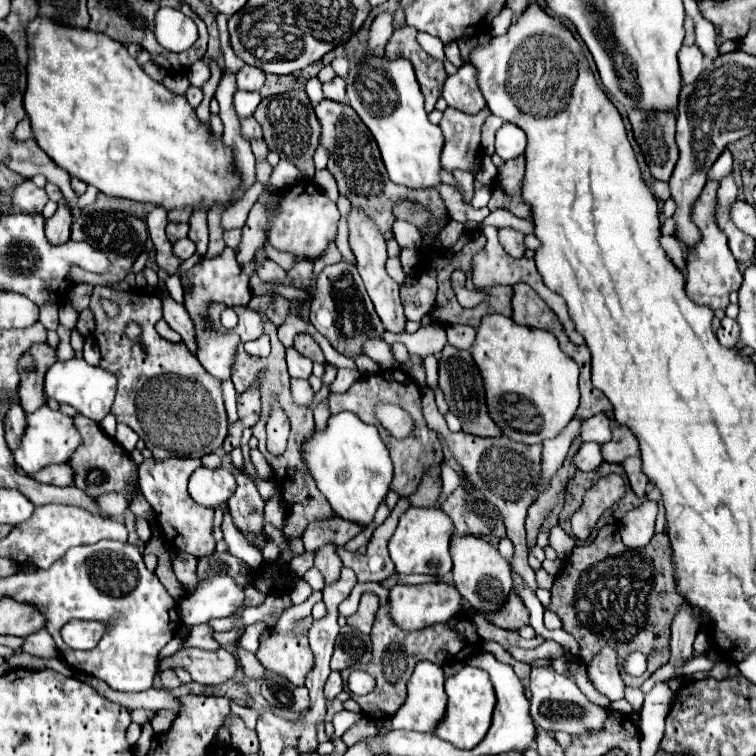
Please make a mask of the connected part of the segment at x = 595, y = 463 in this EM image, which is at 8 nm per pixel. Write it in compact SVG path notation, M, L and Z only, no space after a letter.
M586 442L580 446L580 452L576 452L574 456L574 464L578 470L582 472L590 472L596 470L602 464L602 456L600 456L600 444L596 442Z

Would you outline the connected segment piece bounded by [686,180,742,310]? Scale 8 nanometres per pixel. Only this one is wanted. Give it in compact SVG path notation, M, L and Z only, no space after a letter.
M708 180L704 190L702 190L702 204L698 202L698 208L694 208L694 224L700 228L700 240L688 248L686 254L686 264L688 264L688 274L686 274L686 294L690 300L696 304L704 304L712 310L716 308L726 308L728 306L728 296L732 290L738 290L742 284L742 274L738 270L738 264L726 244L726 236L716 224L716 192L720 188L720 182Z

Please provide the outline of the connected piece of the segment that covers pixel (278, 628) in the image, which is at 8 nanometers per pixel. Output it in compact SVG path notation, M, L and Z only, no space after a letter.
M314 592L314 598L308 598L306 602L302 602L300 606L292 606L290 610L286 610L282 614L282 618L278 620L278 624L274 628L266 628L264 634L260 636L260 648L256 652L256 658L264 664L266 670L278 674L278 676L284 676L288 678L292 684L296 686L302 686L304 684L304 678L306 674L312 670L314 666L314 658L312 658L312 650L308 646L308 636L306 634L296 634L294 632L294 626L304 620L306 616L310 616L312 612L312 606L322 600L322 592Z

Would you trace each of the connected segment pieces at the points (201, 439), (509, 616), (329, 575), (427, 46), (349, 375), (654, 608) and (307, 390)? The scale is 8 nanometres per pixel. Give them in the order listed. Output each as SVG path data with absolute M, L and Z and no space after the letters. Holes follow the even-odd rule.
M94 288L90 296L90 310L96 320L92 338L96 340L102 354L100 366L112 372L118 380L116 400L112 404L116 422L130 426L146 442L146 448L152 450L156 460L170 456L202 458L204 454L216 452L228 434L228 418L222 402L220 380L204 372L202 364L182 342L172 344L154 330L152 324L162 318L160 296L138 290L122 292L112 288ZM100 296L120 304L118 318L104 316L98 302ZM130 322L136 322L142 330L138 340L132 340L124 332ZM140 344L144 344L146 350L142 350Z
M512 592L504 604L504 608L500 608L500 612L492 612L492 616L484 616L488 622L506 628L506 630L516 630L524 624L528 624L528 610L524 606L524 602Z
M324 544L316 550L314 556L314 566L324 574L326 584L338 580L340 568L342 568L342 560L338 556L338 546L336 544Z
M418 34L418 42L420 42L420 46L432 56L432 58L436 58L436 60L444 60L444 52L442 52L442 42L440 40L436 40L436 38L430 38L428 34Z
M340 368L336 380L330 384L330 392L344 392L344 390L348 390L358 378L360 378L360 370Z
M616 524L604 526L592 544L576 546L572 550L570 558L566 560L566 564L562 568L562 574L554 580L554 586L550 592L552 592L552 602L550 602L548 610L556 612L564 622L564 630L576 638L576 642L580 646L578 658L582 660L582 664L588 666L588 660L592 660L592 656L596 652L600 652L600 648L604 648L604 646L614 648L620 658L624 658L626 654L636 652L636 650L648 654L648 670L644 674L646 678L656 668L660 668L662 664L668 662L670 622L672 622L676 608L682 604L684 598L680 598L680 592L676 586L676 570L674 570L674 562L672 562L670 540L664 532L656 534L650 540L650 544L646 544L644 548L630 550L622 544ZM652 648L660 648L662 654L656 654L658 658L652 658Z
M292 380L290 392L292 392L292 400L298 406L310 406L314 400L314 390L308 384L308 380Z

